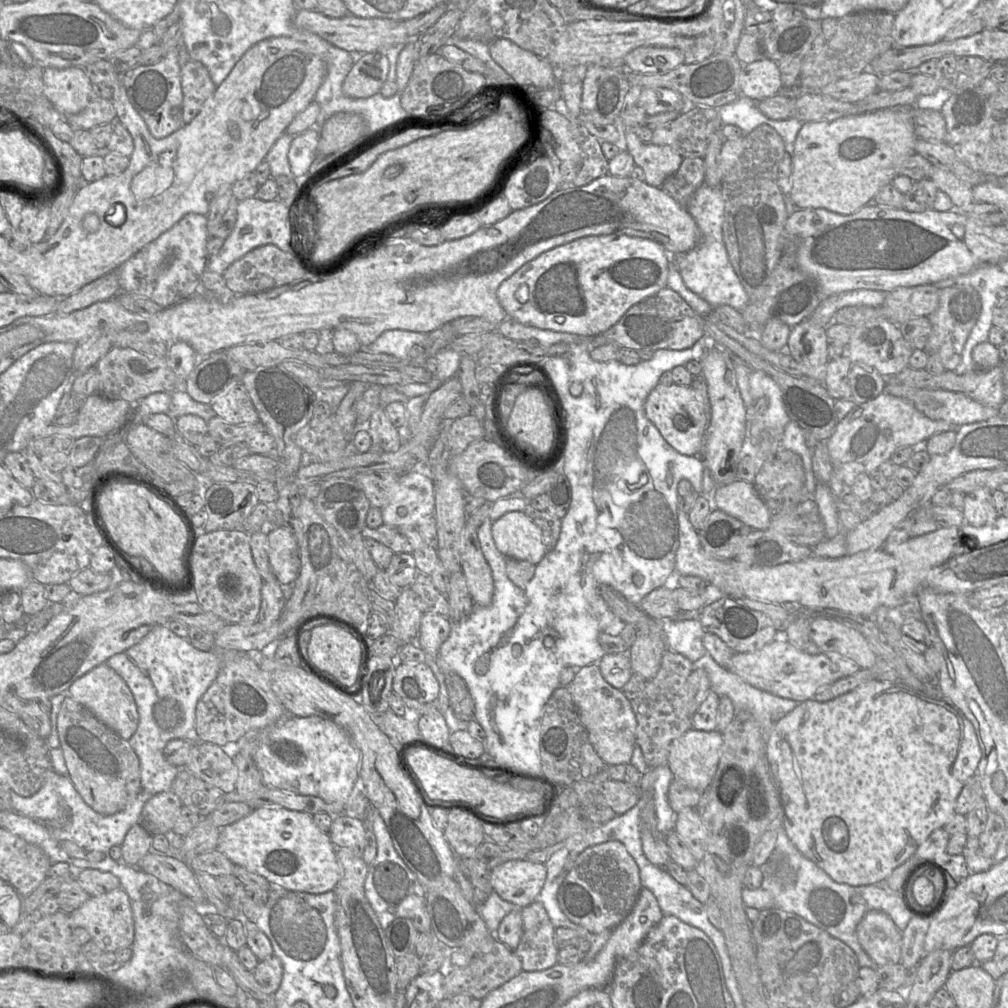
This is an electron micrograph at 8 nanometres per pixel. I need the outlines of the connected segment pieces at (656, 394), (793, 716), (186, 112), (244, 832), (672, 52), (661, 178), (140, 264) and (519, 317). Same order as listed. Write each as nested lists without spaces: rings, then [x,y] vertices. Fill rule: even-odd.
[[[703,379],[691,386],[658,383],[645,400],[644,412],[673,449],[686,456],[701,457],[710,415],[707,386]]]
[[[872,680],[826,702],[819,702],[814,699],[809,699],[798,703],[797,706],[781,718],[772,729],[766,741],[766,757],[780,794],[782,824],[791,841],[807,858],[812,860],[817,866],[824,870],[833,880],[850,885],[865,885],[871,883],[881,883],[881,881],[888,877],[896,867],[901,865],[916,852],[918,847],[926,840],[934,829],[944,827],[946,821],[953,814],[956,814],[954,812],[955,801],[967,779],[975,773],[976,767],[982,757],[982,746],[971,722],[948,700],[942,698],[940,694],[935,694],[928,691],[919,691],[902,684],[901,682]]]
[[[190,60],[181,67],[183,93],[183,122],[191,123],[201,112],[205,103],[213,96],[217,86],[208,69],[199,61]]]
[[[263,806],[242,819],[221,829],[217,850],[234,865],[256,873],[271,884],[287,890],[321,894],[336,888],[342,878],[342,867],[336,854],[336,847],[329,835],[314,823],[312,815],[284,807]]]
[[[638,47],[628,53],[625,69],[643,74],[660,74],[684,64],[684,54],[677,48]]]
[[[627,128],[626,151],[632,156],[635,165],[643,170],[644,181],[655,187],[660,187],[679,169],[683,161],[683,157],[671,147],[645,143],[633,130]]]
[[[196,213],[185,215],[115,270],[120,292],[149,298],[163,308],[191,298],[201,288],[200,278],[208,261],[207,239],[207,216]]]
[[[626,234],[582,237],[527,262],[498,290],[507,317],[519,323],[592,337],[615,325],[627,310],[667,287],[671,254],[658,242]]]

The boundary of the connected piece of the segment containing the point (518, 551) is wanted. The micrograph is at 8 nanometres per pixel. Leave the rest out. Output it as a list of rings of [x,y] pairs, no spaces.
[[[510,511],[492,524],[497,549],[506,557],[537,565],[548,552],[540,527],[524,511]]]

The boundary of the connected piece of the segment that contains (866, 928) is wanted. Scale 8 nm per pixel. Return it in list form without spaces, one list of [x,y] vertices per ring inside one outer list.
[[[880,910],[868,911],[857,925],[858,940],[878,966],[900,963],[902,930]]]

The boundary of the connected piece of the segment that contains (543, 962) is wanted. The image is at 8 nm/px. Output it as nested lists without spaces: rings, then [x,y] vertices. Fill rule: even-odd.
[[[539,901],[520,910],[523,934],[514,953],[526,972],[543,971],[557,964],[558,948],[555,945],[555,927]]]

